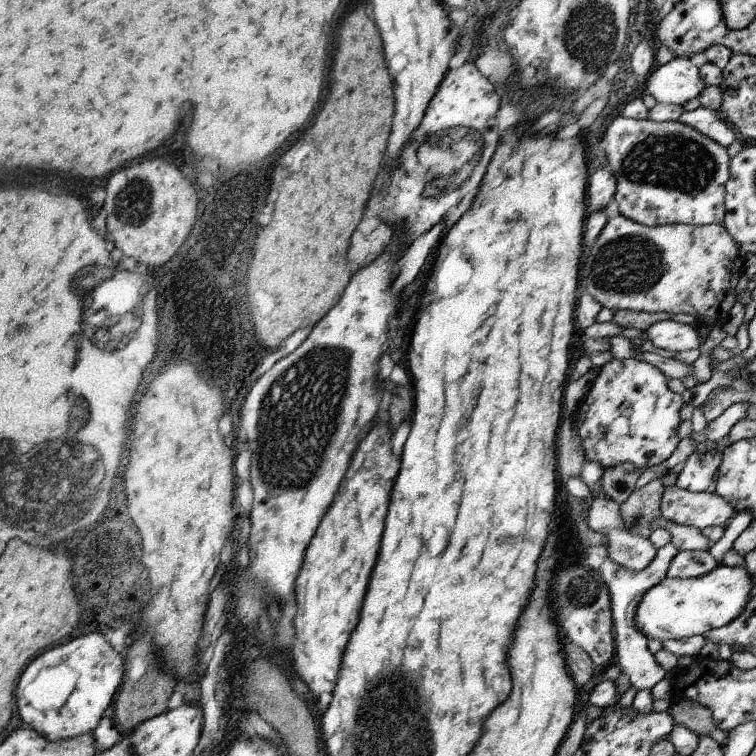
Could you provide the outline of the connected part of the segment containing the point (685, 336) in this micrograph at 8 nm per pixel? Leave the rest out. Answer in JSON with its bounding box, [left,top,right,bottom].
[645,320,699,352]

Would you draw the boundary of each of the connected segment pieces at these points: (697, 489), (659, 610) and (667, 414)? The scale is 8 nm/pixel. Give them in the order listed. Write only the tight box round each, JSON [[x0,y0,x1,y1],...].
[[675,442,721,494],[635,552,753,644],[575,358,681,472]]

